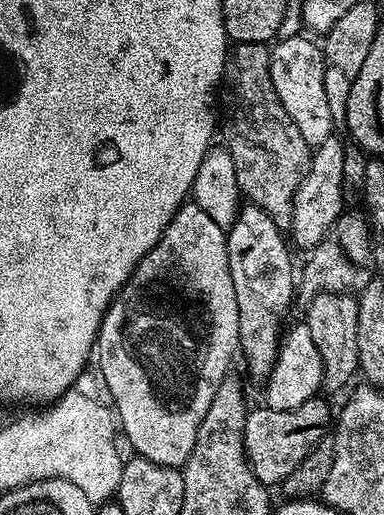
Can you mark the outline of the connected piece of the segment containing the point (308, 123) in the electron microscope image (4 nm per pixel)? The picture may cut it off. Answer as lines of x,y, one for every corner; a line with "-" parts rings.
279,37
270,52
270,79
272,88
284,104
284,112
300,128
300,136
312,148
324,144
335,133
331,109
328,108
327,93
324,92
324,64
322,46
310,38

